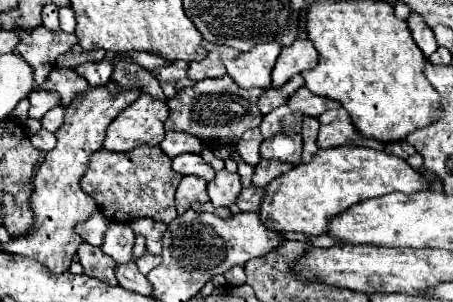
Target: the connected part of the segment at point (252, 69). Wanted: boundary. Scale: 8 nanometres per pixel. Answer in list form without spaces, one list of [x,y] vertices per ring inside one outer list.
[[[278,43],[256,45],[252,51],[240,53],[238,59],[226,63],[228,75],[242,89],[252,89],[252,87],[268,89],[268,87],[272,87],[270,73],[280,55],[280,49],[282,47]]]

